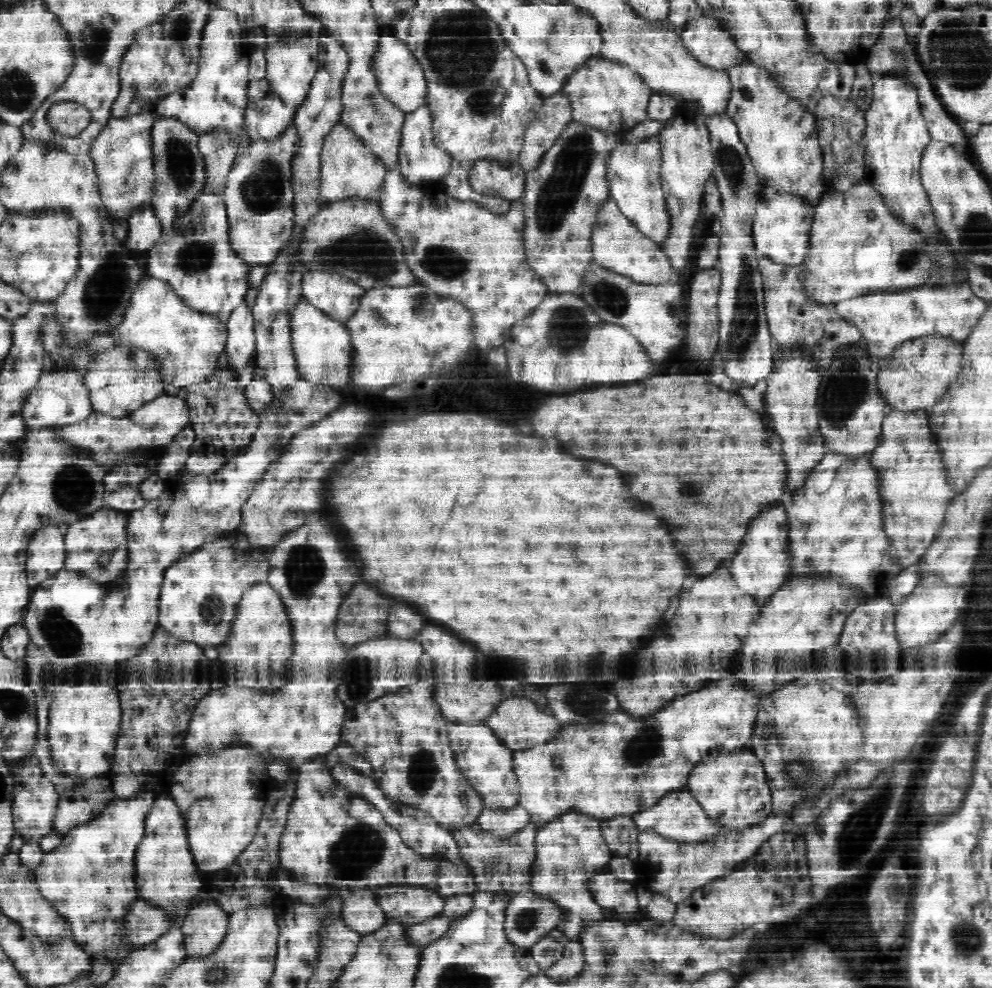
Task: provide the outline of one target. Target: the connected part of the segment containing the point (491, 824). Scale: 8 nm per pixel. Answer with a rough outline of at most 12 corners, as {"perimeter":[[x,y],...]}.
{"perimeter":[[519,804],[506,811],[484,808],[476,825],[509,839],[530,823]]}

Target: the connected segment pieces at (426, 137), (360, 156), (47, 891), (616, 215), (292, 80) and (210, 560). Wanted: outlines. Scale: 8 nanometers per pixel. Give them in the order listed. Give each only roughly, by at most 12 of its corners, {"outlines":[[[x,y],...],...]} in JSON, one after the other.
{"outlines":[[[426,105],[405,113],[397,166],[404,180],[440,184],[450,157],[434,145]],[[336,125],[320,155],[325,203],[375,200],[386,172],[354,133]],[[152,792],[114,799],[33,869],[90,955],[124,958]],[[610,194],[590,234],[598,265],[636,282],[676,280],[661,244]],[[321,34],[264,49],[265,79],[299,106],[319,68]],[[232,536],[162,574],[162,630],[203,648],[224,642],[268,554],[234,557]]]}

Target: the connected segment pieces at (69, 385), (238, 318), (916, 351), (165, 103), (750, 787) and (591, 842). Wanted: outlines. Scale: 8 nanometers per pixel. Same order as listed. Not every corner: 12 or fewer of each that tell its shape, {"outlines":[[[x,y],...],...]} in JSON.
{"outlines":[[[42,370],[20,414],[28,430],[93,411],[83,378]],[[244,300],[231,314],[225,354],[228,375],[255,352],[254,306]],[[926,335],[877,371],[900,412],[932,408],[963,367],[963,343]],[[212,8],[197,75],[155,108],[199,135],[240,132],[254,50],[234,12]],[[750,745],[706,756],[686,790],[709,819],[742,829],[772,812]],[[601,820],[538,825],[528,889],[584,921],[608,915],[586,888],[612,851]]]}

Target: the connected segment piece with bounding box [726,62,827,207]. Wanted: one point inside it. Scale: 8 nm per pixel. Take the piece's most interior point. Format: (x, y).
(780, 136)

